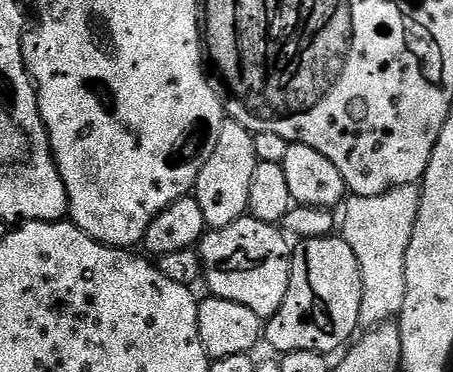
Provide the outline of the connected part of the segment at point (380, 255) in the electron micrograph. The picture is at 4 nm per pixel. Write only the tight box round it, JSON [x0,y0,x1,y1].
[340,186,420,329]

